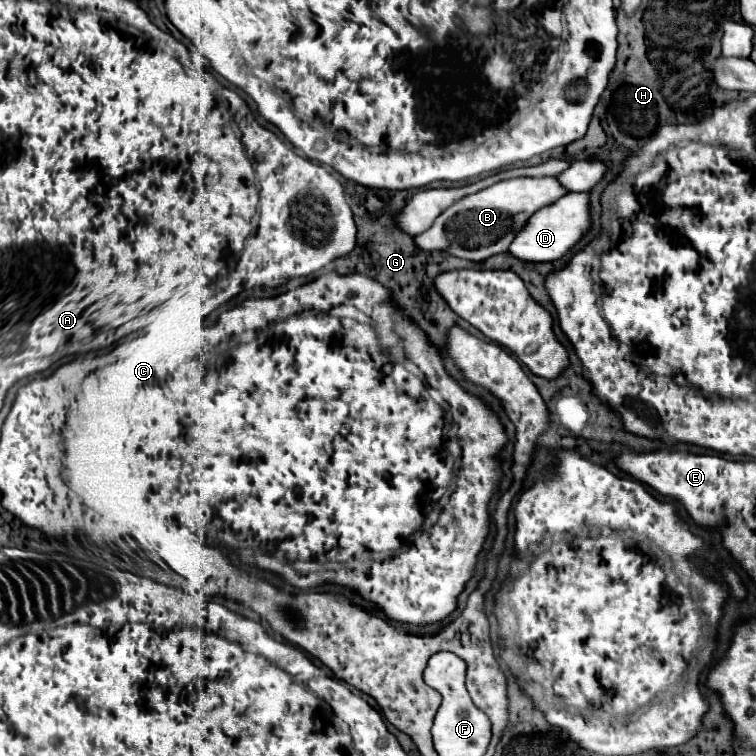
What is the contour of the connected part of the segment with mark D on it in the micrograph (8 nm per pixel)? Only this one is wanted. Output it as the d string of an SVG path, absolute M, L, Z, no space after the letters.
M587 191L581 193L567 193L559 201L539 209L535 217L523 227L523 233L515 237L511 243L509 251L513 257L523 259L523 261L557 261L565 253L569 253L581 239L583 235L591 229L591 211L589 211L591 195Z

